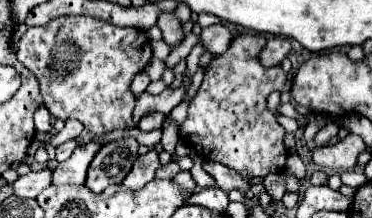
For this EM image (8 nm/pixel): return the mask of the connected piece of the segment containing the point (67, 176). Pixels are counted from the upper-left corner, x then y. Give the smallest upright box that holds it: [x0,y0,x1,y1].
[52,141,102,185]

